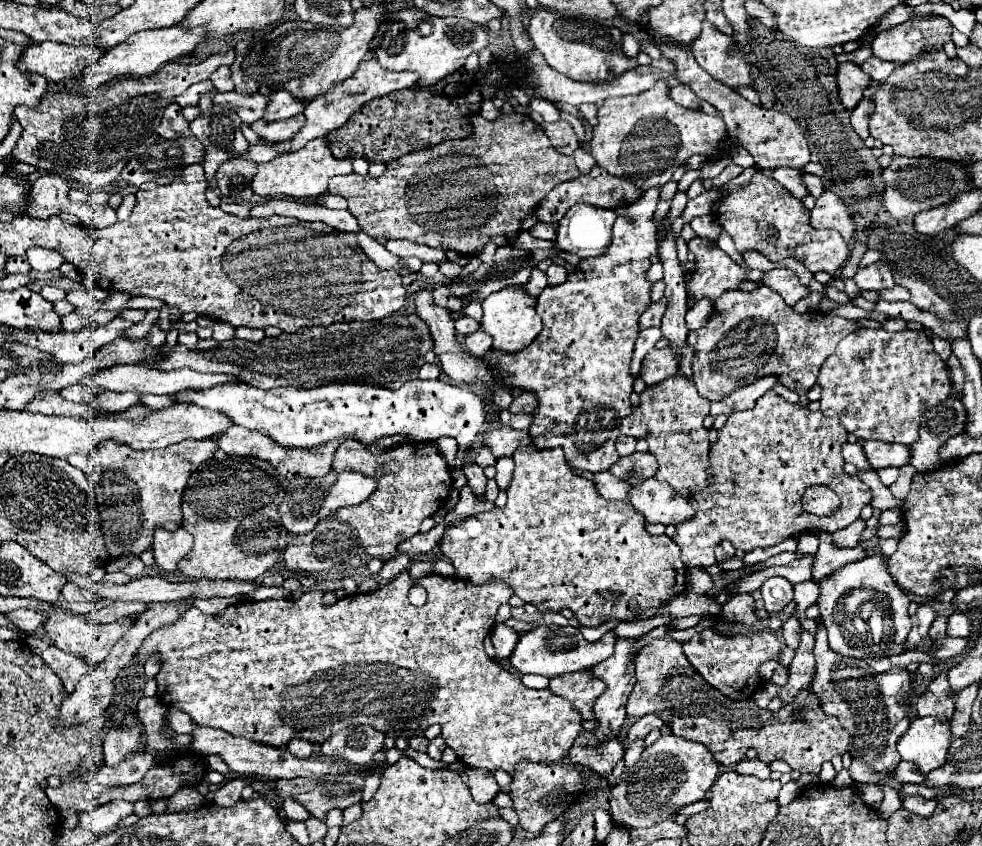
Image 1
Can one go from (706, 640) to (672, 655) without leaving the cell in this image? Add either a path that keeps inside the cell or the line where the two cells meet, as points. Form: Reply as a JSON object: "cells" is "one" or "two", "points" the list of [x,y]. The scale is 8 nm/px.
{"cells":"two","points":[[682,644],[683,653],[687,657],[687,661],[693,666],[693,669],[700,676],[703,676],[704,680],[711,687],[722,693]]}

